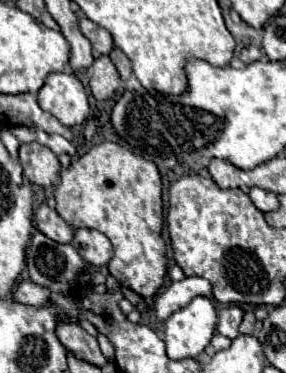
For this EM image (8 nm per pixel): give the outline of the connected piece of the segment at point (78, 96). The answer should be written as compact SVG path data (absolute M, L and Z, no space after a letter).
M72 72L50 74L38 92L38 104L68 128L84 124L90 114L86 90Z

